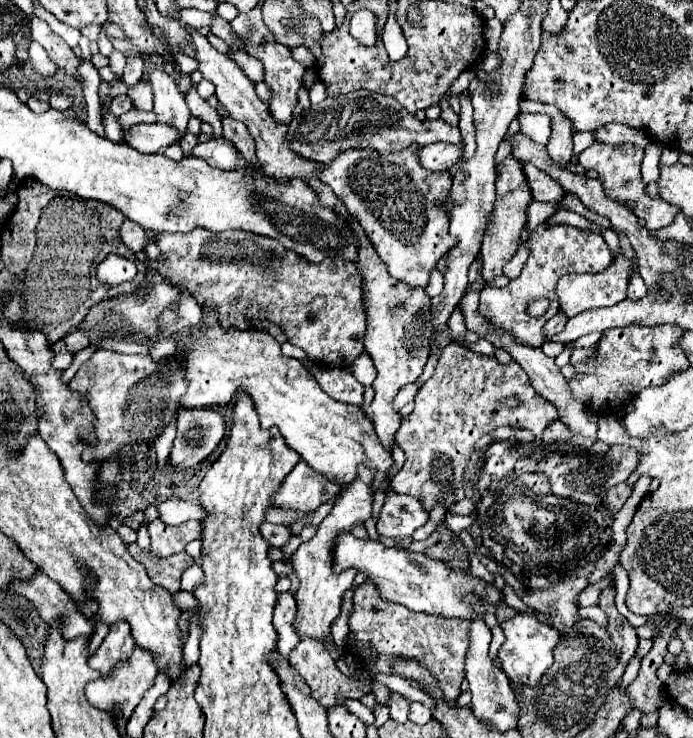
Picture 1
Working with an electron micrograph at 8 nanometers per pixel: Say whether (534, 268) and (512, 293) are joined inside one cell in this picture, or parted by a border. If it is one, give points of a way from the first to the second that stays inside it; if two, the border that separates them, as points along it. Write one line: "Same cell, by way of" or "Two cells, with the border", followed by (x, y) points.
Same cell, by way of (529, 286)

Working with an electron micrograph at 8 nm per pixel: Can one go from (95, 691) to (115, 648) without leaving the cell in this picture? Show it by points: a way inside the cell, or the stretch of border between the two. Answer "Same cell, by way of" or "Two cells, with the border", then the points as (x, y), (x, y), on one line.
Two cells, with the border (100, 677), (105, 678), (109, 676), (114, 672), (119, 663), (128, 661), (129, 657), (132, 657), (135, 647)

